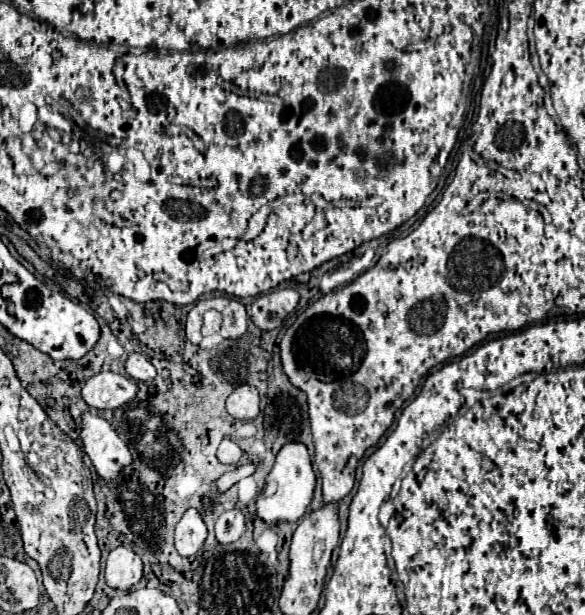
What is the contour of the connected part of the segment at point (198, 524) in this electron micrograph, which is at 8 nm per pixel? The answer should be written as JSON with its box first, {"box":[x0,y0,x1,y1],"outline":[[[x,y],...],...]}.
{"box":[176,508,206,556],"outline":[[[188,508],[176,524],[176,550],[180,556],[196,554],[206,540],[206,524],[196,508]]]}

